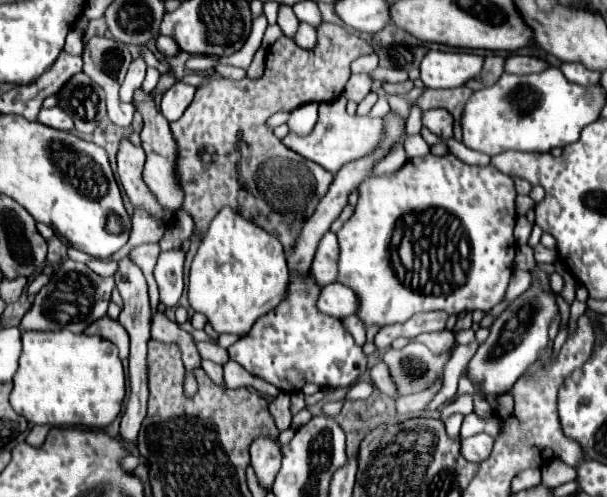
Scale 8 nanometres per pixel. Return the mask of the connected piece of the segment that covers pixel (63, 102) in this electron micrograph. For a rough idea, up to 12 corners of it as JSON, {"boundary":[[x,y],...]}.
{"boundary":[[81,72],[61,88],[59,108],[79,132],[105,118],[103,90]]}

